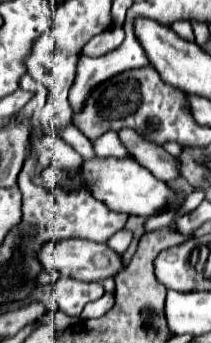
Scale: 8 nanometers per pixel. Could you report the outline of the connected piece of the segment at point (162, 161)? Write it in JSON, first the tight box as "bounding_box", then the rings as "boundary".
{"bounding_box":[119,130,179,182],"boundary":[[[119,130],[119,140],[127,148],[127,152],[143,166],[147,168],[155,178],[169,182],[179,178],[177,170],[177,158],[167,154],[161,146],[155,146],[153,142],[147,142],[139,132],[135,130]]]}

